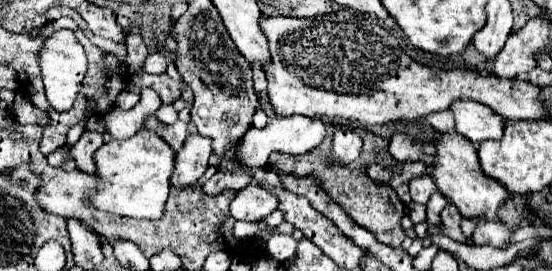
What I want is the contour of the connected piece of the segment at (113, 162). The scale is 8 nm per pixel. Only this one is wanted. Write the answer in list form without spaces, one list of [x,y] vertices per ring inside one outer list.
[[[140,129],[126,141],[108,141],[96,155],[96,193],[92,205],[102,211],[130,219],[160,219],[170,191],[170,175],[174,169],[174,151],[152,131]]]

